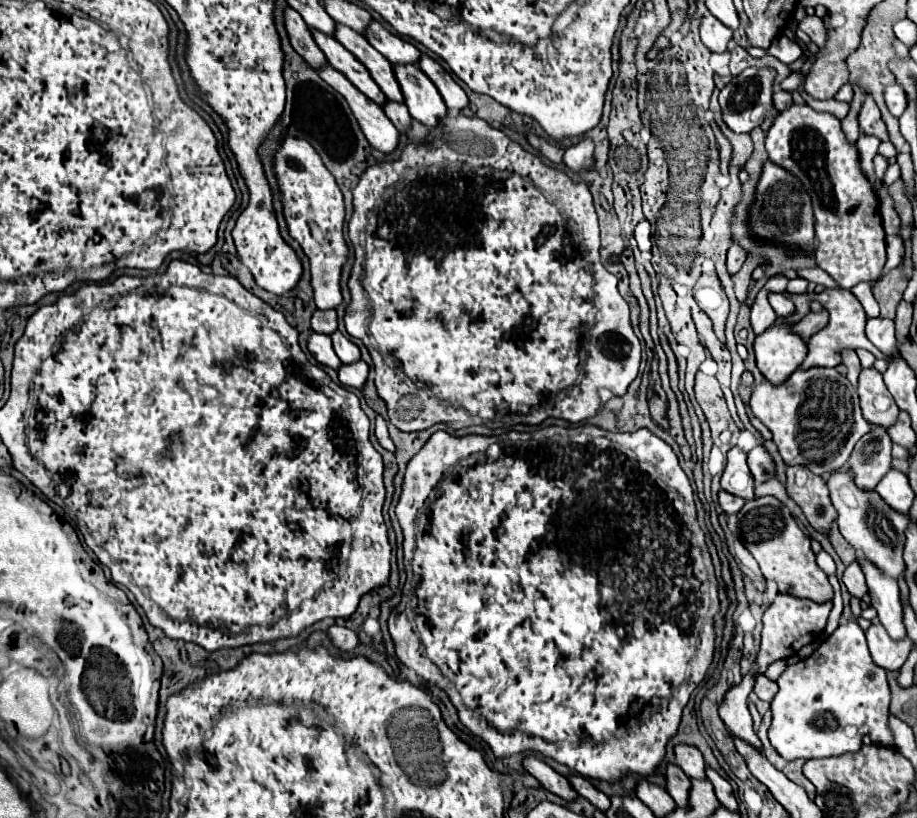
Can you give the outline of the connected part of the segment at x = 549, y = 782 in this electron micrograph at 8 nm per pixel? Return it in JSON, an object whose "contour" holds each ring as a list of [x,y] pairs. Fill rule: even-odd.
{"contour":[[[530,755],[530,757],[524,757],[524,759],[522,759],[522,767],[524,767],[524,771],[528,771],[532,777],[536,777],[536,779],[540,781],[540,785],[542,785],[544,789],[548,789],[550,793],[554,793],[554,795],[558,795],[558,797],[562,797],[562,799],[566,799],[566,801],[578,797],[578,793],[570,787],[568,779],[562,777],[560,773],[556,773],[556,771],[554,771],[548,763],[544,763],[542,759],[532,757],[532,755]]]}

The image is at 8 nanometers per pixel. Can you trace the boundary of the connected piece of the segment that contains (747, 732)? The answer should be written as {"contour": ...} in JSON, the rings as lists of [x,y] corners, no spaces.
{"contour":[[[752,669],[738,685],[734,685],[724,695],[718,713],[734,735],[738,735],[742,741],[754,745],[756,749],[760,749],[760,739],[752,729],[752,715],[748,711],[748,695],[754,687],[754,681],[756,681],[756,677],[754,677],[754,669]]]}

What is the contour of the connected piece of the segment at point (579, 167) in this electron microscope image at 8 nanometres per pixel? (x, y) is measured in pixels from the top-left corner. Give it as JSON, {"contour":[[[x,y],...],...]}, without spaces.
{"contour":[[[584,137],[576,145],[568,147],[564,153],[564,165],[570,167],[574,173],[588,171],[594,165],[594,141],[590,137]]]}

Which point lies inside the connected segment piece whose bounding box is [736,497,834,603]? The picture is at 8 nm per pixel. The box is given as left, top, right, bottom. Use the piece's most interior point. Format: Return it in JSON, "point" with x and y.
{"point":[768,531]}

